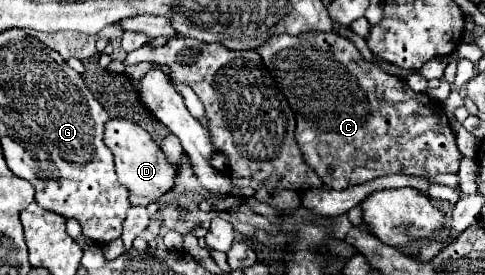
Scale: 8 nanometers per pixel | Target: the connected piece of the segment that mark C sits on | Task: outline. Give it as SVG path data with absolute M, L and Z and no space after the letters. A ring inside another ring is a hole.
M305 32L301 36L279 34L257 50L283 90L295 120L295 140L305 162L319 174L325 186L343 190L345 186L363 184L389 174L409 174L431 178L445 172L457 172L461 152L455 144L455 134L445 114L429 94L413 92L405 80L395 78L373 62L367 62L349 38L335 32Z

